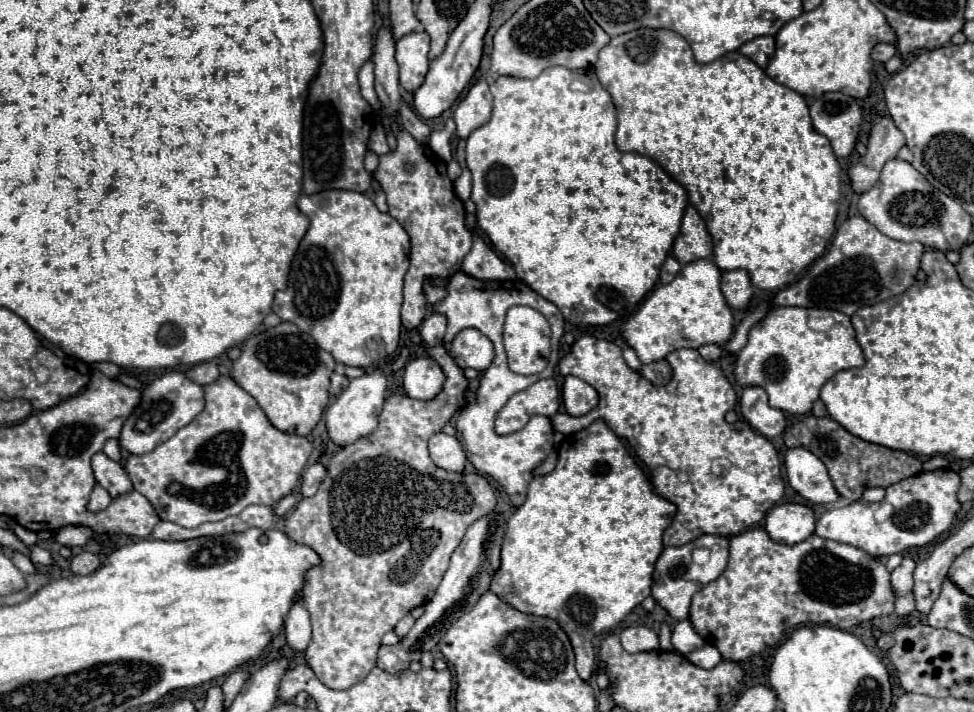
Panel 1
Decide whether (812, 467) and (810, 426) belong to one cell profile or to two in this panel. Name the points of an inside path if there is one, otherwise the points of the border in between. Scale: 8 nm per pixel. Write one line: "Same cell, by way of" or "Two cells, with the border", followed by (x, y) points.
Two cells, with the border (787, 449), (802, 447), (820, 458), (826, 465), (830, 478), (842, 501)

